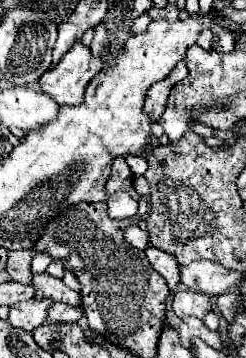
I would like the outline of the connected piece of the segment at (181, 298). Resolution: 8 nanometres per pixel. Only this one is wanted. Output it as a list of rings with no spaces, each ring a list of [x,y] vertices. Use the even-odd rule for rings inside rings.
[[[181,290],[181,292],[175,294],[173,310],[175,310],[175,314],[179,318],[183,318],[183,316],[197,316],[199,320],[203,320],[205,314],[213,310],[213,306],[211,306],[211,298],[207,294]]]

